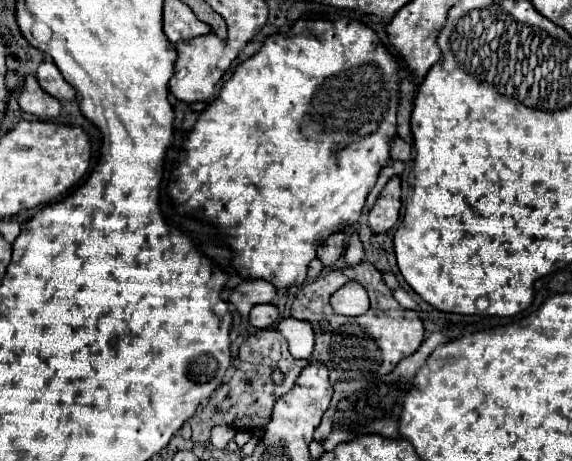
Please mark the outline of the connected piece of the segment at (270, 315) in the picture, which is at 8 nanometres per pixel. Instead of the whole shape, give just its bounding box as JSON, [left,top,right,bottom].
[248,304,278,328]

